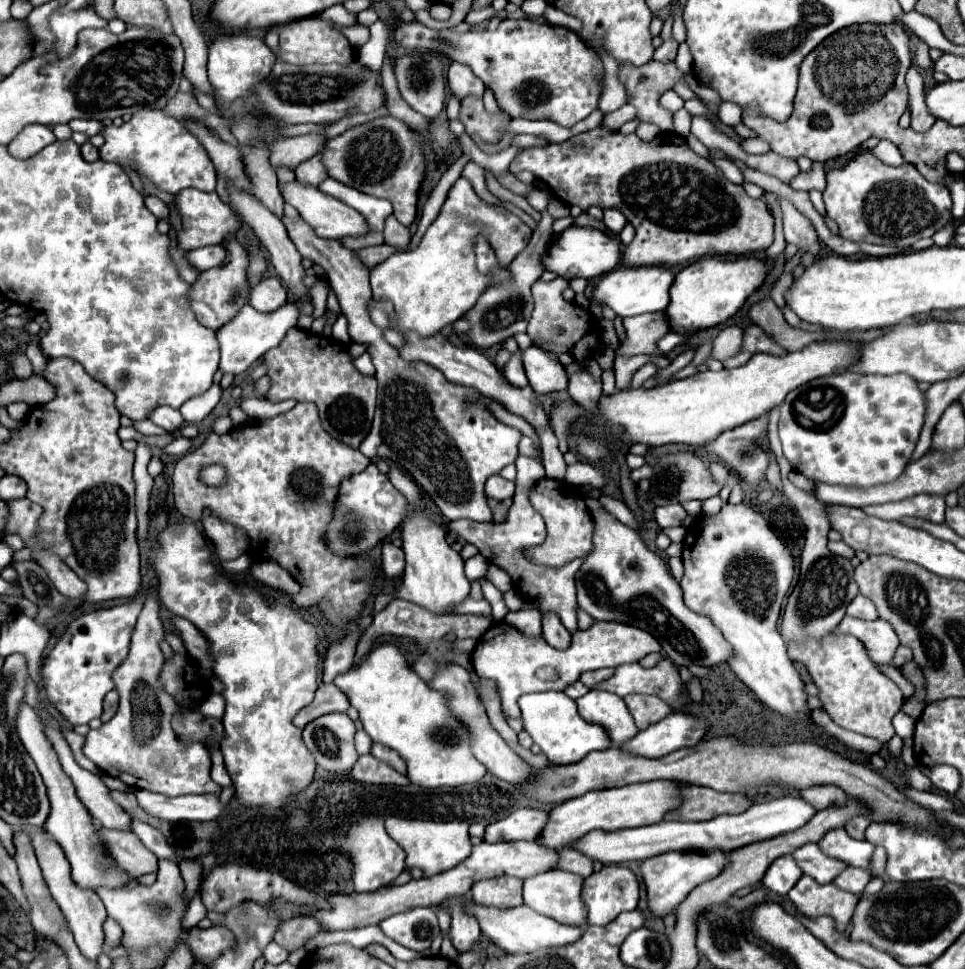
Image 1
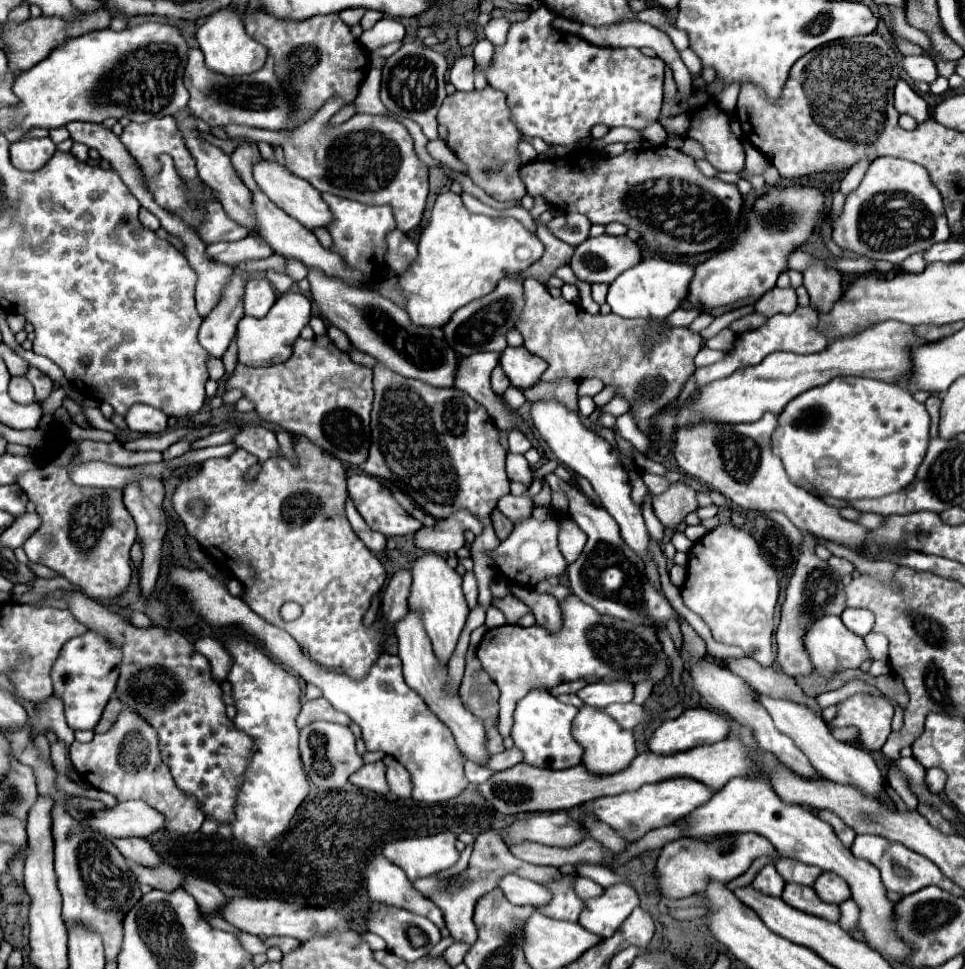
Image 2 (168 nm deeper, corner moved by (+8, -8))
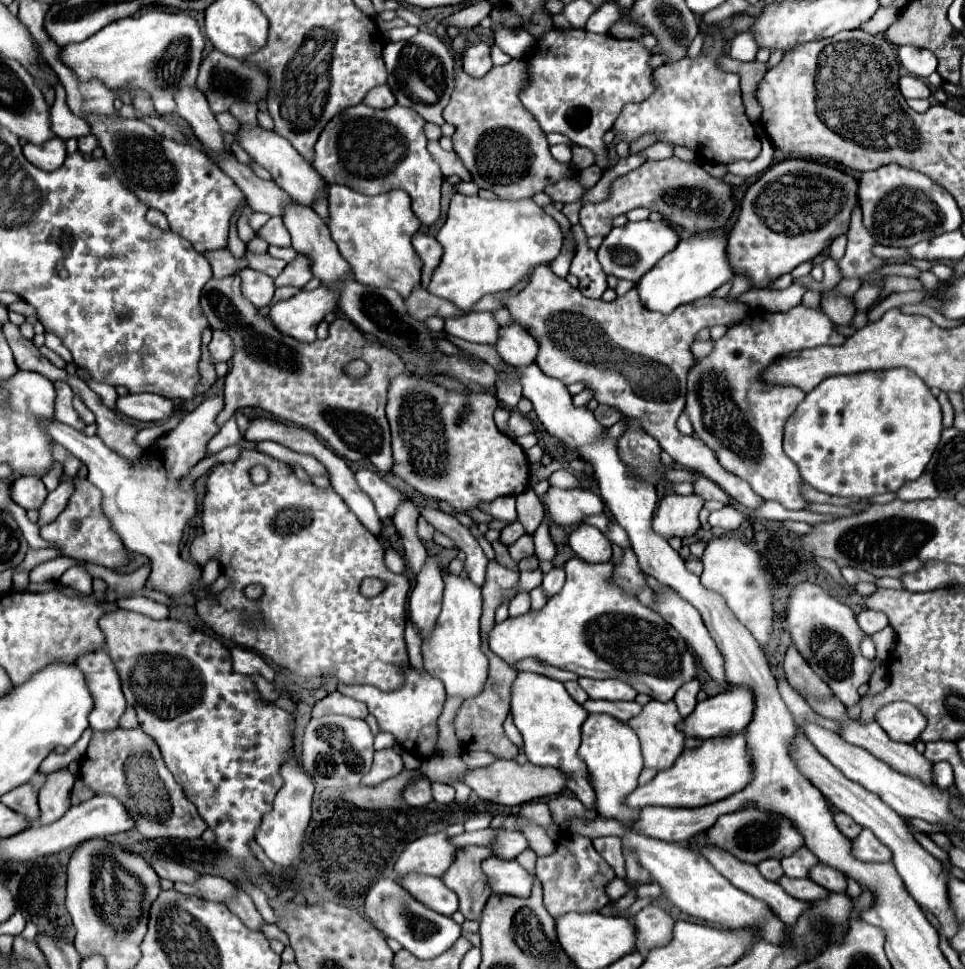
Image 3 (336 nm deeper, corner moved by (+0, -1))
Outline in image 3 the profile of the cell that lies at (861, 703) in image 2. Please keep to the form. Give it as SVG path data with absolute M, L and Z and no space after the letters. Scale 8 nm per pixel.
M890 703L882 707L876 713L876 717L880 727L894 741L904 741L904 743L916 743L928 723L924 715L914 705L908 703Z

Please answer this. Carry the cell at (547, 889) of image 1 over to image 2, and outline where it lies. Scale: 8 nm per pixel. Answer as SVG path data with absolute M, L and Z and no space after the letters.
M506 874L500 880L500 888L506 894L506 898L514 904L528 904L540 908L550 904L548 900L552 900L552 892L548 892L544 884L532 882L528 878L520 878L516 874Z

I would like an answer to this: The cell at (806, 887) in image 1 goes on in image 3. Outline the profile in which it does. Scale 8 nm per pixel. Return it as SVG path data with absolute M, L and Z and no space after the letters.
M786 875L780 877L776 881L788 895L792 895L794 899L812 903L816 899L824 899L824 895L828 895L828 891L816 883L812 883L810 879L788 879Z

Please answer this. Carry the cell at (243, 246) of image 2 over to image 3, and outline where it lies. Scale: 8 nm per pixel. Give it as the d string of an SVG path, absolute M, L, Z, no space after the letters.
M272 217L266 225L264 231L258 231L258 235L262 239L266 239L270 245L278 245L278 247L290 247L290 233L284 227L280 217Z

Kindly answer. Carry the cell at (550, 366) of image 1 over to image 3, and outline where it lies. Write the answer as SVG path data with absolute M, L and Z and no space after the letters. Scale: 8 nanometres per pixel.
M516 323L500 327L496 351L508 365L514 365L514 367L524 367L526 363L534 363L536 359L534 339L528 335L528 331L524 331Z

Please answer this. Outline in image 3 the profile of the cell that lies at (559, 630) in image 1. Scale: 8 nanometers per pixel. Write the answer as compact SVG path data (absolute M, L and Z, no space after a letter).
M554 567L552 571L544 573L544 581L542 581L542 587L544 587L544 593L548 597L556 595L562 587L564 587L564 579L566 579L566 573L564 573L564 567Z

